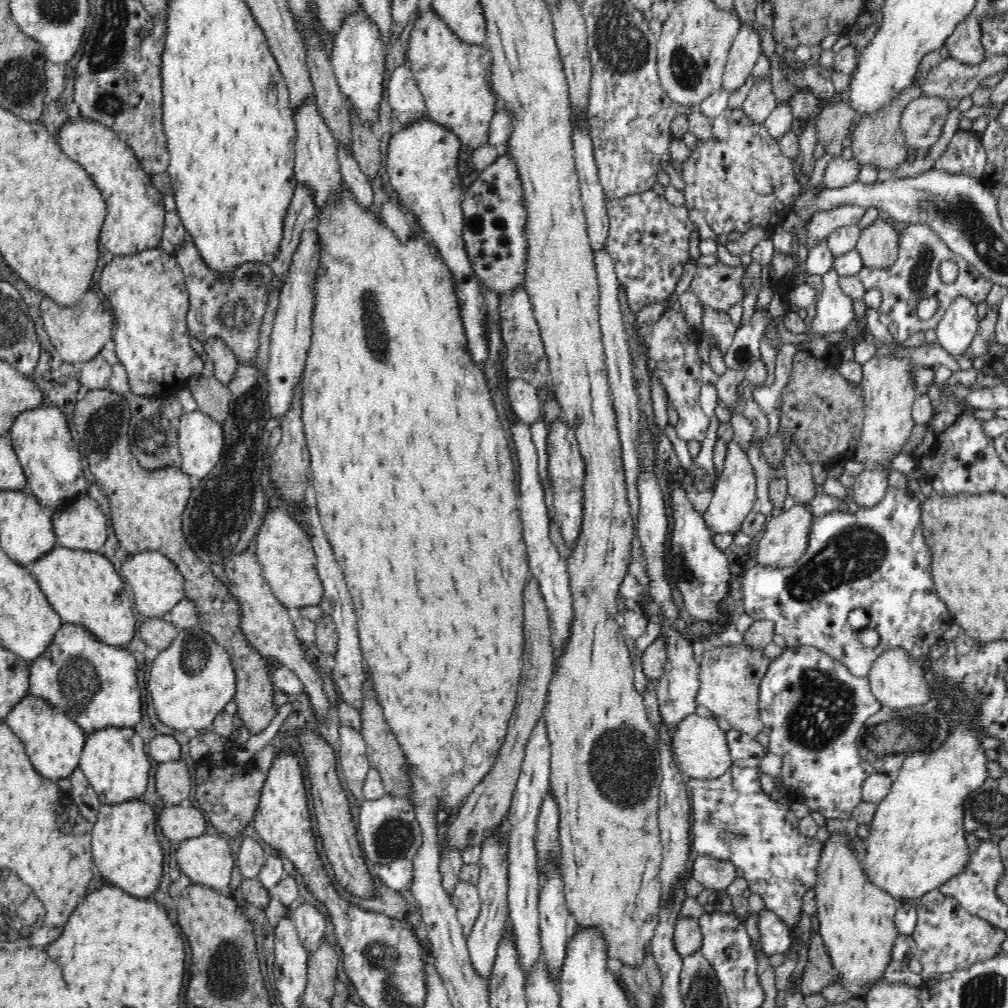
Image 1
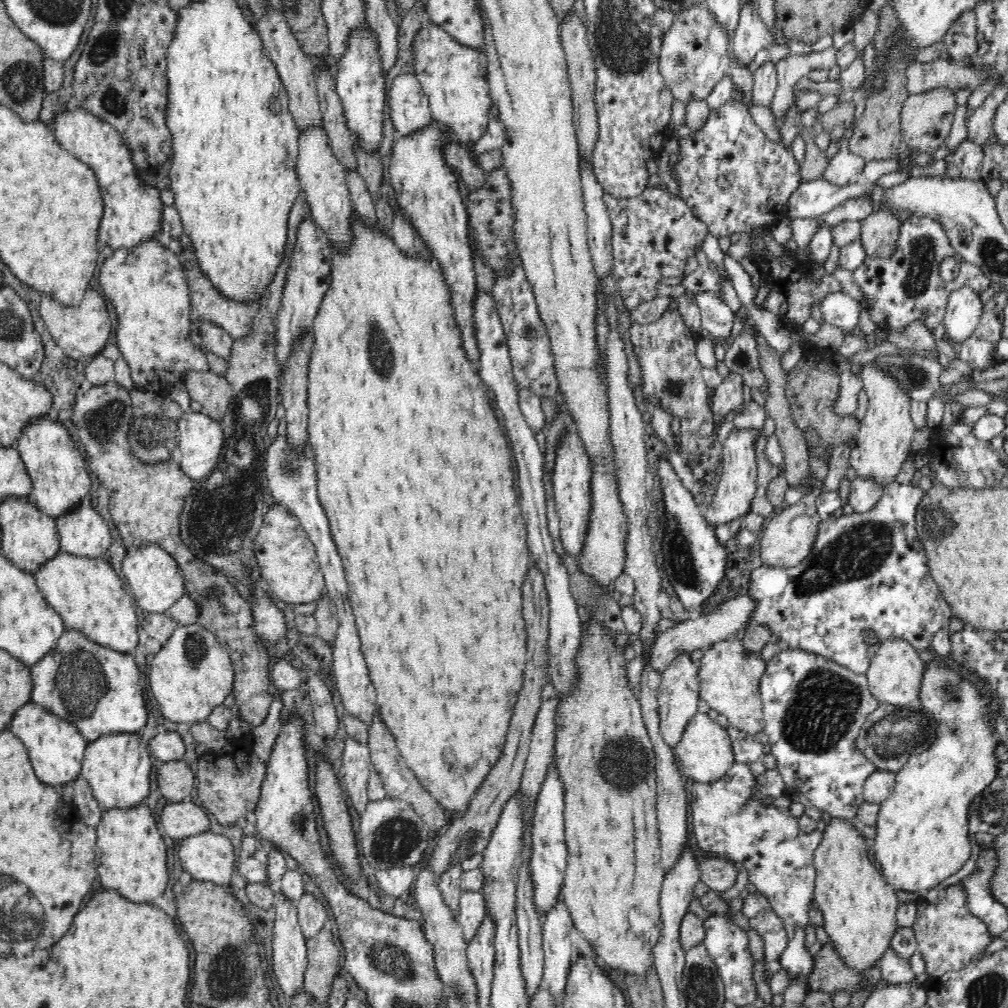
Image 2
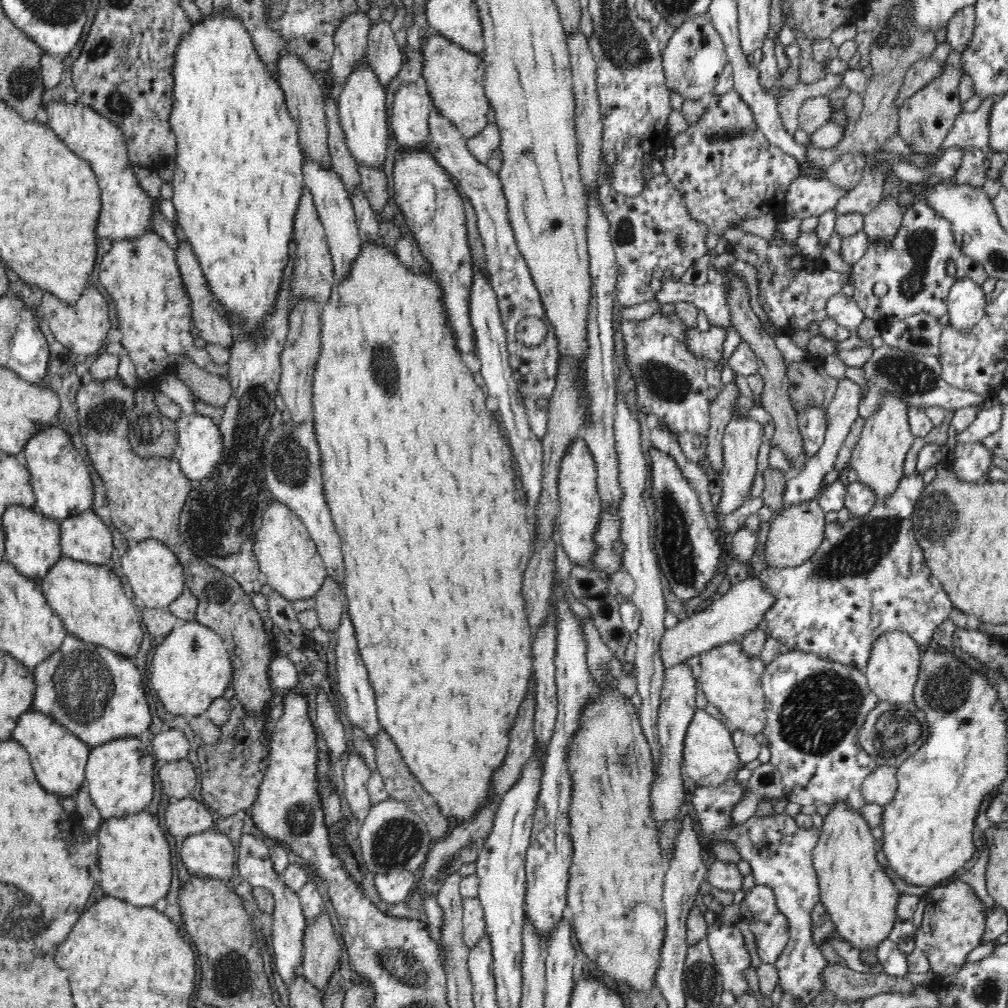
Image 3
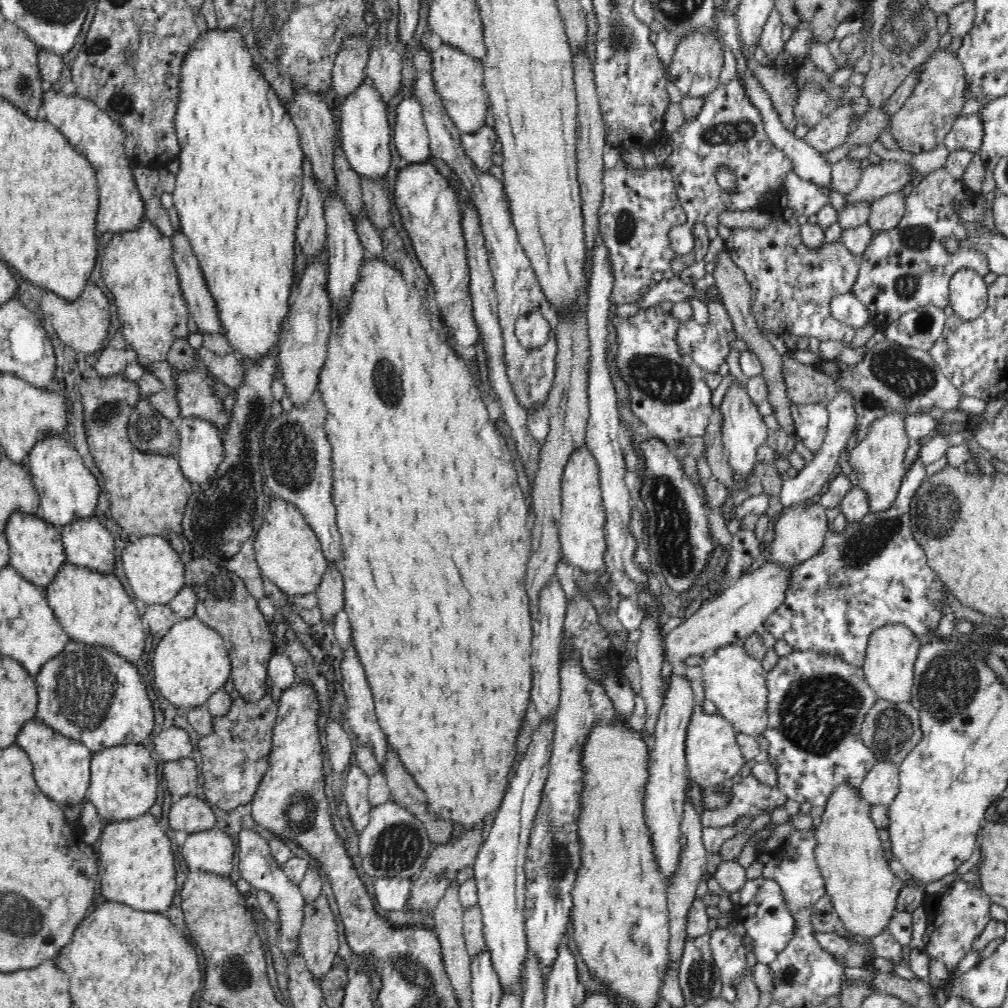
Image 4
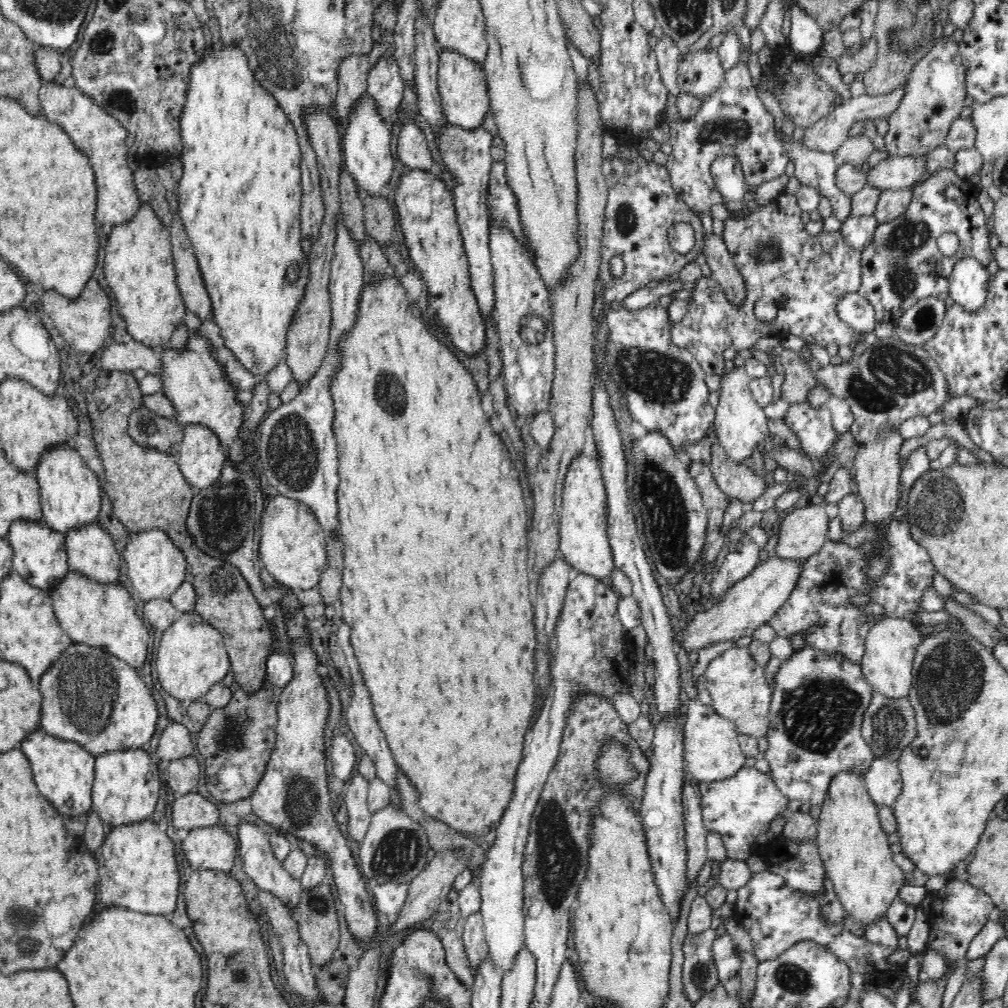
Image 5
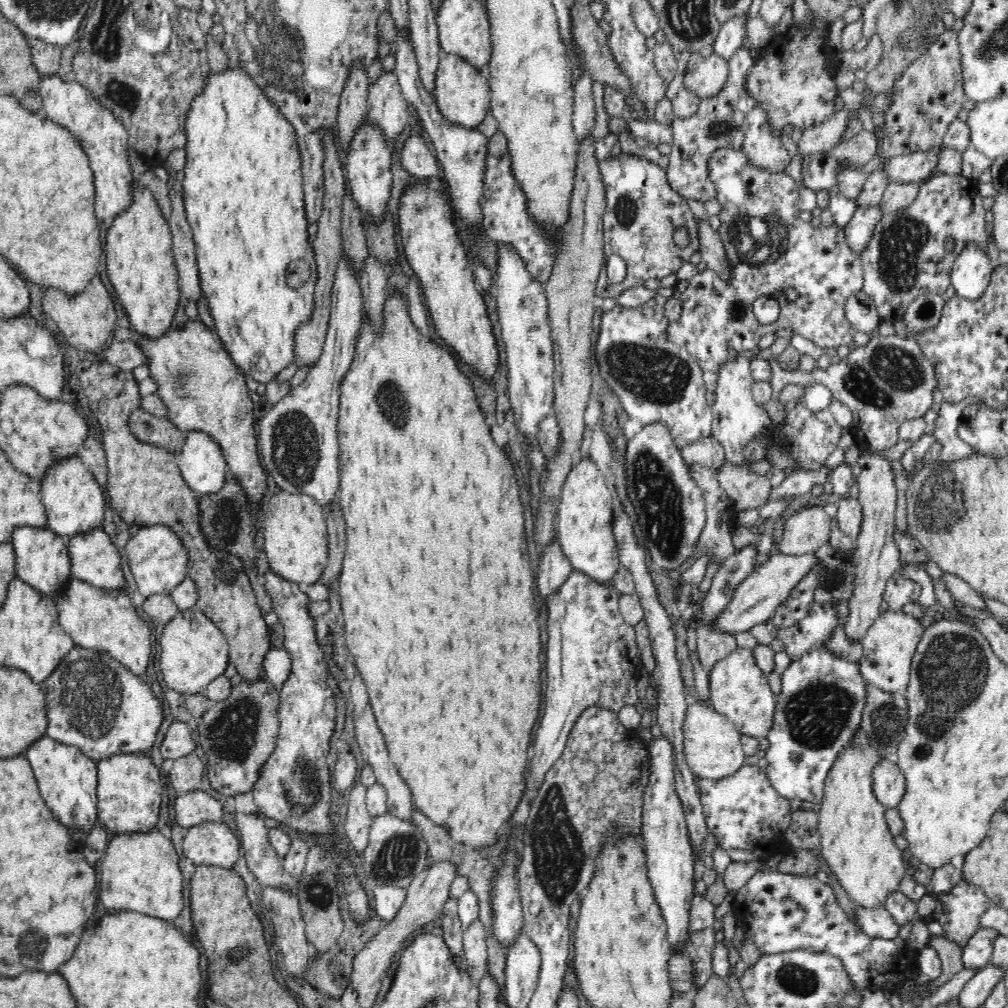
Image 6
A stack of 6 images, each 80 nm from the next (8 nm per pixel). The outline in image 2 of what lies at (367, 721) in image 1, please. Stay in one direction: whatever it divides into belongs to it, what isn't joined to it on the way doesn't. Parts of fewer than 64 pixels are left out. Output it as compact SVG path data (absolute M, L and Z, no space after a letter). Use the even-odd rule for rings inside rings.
M372 716L372 722L367 725L367 729L370 762L374 770L381 776L387 796L409 802L412 808L420 815L420 818L423 818L423 821L429 826L432 833L444 826L446 824L445 818L450 815L420 784L417 776L411 771L403 756L398 752L394 736L390 736L390 730L382 724L382 720L376 720L374 716Z

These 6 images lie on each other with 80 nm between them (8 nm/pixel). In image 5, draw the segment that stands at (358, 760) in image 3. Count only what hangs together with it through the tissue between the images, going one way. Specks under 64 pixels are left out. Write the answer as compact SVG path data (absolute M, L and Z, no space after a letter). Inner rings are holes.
M359 772L352 774L343 791L343 798L347 806L349 836L356 842L362 840L369 828L371 810L368 806L369 781Z

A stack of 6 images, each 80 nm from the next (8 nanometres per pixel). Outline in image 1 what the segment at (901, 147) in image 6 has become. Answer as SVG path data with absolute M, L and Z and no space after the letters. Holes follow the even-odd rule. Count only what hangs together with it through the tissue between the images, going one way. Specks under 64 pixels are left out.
M922 96L911 100L903 108L900 120L907 146L930 149L942 134L952 102L939 96Z

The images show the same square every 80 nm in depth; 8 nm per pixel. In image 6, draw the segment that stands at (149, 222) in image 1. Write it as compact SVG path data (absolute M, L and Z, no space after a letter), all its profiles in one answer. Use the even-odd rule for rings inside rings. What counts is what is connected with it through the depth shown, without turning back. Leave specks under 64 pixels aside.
M42 76L38 92L41 102L41 113L56 124L68 129L74 139L80 143L86 153L96 180L96 216L102 222L105 218L116 218L133 203L134 179L130 161L128 161L127 136L124 123L102 107L98 99L78 81L63 82L58 76Z

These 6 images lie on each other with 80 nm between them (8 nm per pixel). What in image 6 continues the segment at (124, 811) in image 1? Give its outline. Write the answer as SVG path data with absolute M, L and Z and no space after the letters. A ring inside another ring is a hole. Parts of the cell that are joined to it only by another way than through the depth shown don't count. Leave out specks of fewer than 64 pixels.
M156 828L148 832L132 832L126 835L110 835L108 846L104 850L105 856L95 864L99 872L100 902L107 912L139 912L154 919L172 922L184 908L182 901L182 874L178 866L176 848L166 831Z

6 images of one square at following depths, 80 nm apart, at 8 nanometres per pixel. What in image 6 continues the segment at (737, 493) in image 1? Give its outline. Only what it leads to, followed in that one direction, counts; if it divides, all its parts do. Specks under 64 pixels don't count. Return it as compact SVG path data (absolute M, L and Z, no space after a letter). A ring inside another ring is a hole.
M738 355L726 360L718 368L716 402L711 406L714 421L711 436L724 448L725 458L734 465L741 464L747 445L757 437L769 435L772 420L769 414L754 400L752 384L755 381L750 372L749 355Z

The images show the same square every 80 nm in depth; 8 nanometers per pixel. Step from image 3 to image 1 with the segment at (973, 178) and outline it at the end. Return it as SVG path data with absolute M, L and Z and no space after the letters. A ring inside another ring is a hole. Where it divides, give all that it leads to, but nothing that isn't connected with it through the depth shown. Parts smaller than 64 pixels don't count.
M956 130L939 160L940 169L951 175L985 178L987 154L973 130Z

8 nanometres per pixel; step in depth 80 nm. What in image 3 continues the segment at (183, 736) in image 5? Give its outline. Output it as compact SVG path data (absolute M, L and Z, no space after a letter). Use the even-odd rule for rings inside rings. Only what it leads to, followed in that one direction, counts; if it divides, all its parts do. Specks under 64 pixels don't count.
M178 725L166 726L149 742L152 745L156 758L160 761L179 761L186 759L188 750L188 739Z

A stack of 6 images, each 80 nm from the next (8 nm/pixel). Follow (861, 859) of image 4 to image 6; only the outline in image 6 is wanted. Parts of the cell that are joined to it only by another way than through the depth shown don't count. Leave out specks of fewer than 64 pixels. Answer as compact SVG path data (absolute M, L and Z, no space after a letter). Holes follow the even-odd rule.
M858 730L827 774L818 816L821 855L856 908L885 906L886 900L899 891L902 879L909 873L905 853L896 847L888 831L884 819L886 806L873 793L870 774L881 759L862 730Z

